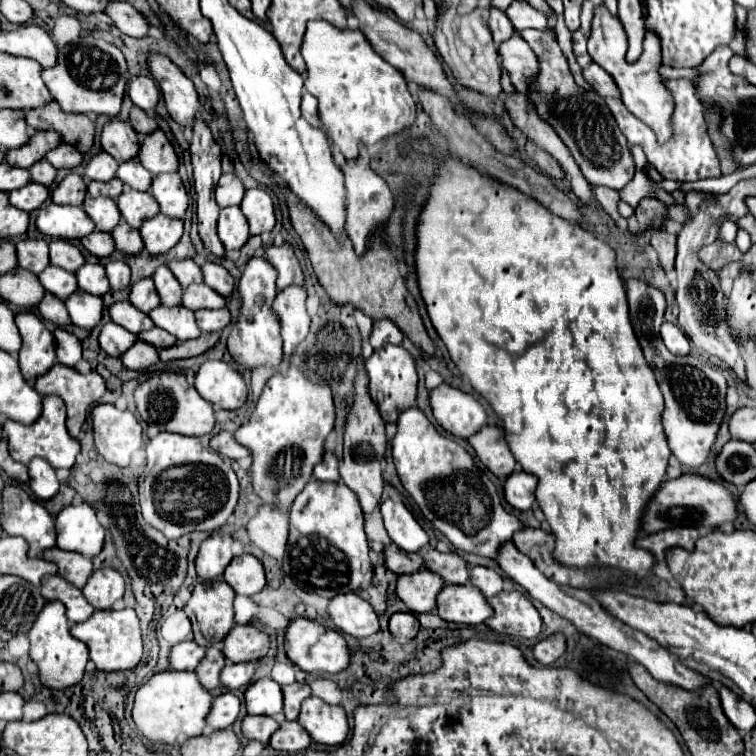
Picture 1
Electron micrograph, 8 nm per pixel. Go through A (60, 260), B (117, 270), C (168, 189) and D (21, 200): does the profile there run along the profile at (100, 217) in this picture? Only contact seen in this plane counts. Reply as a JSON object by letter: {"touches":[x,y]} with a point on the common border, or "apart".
{"A":"apart","B":"apart","C":"apart","D":"apart"}

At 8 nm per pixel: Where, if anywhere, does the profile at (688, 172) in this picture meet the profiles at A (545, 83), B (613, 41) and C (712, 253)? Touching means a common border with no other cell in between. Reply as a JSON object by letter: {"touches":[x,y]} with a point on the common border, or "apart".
{"A":{"touches":[619,127]},"B":{"touches":[649,126]},"C":"apart"}

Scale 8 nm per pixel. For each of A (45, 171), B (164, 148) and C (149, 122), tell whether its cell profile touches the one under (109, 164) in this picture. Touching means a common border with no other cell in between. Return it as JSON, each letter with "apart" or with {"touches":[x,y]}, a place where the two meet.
{"A":"apart","B":"apart","C":"apart"}

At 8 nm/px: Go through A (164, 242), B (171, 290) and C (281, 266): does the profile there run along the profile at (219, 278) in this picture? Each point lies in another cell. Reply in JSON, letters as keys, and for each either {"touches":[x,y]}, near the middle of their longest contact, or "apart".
{"A":"apart","B":"apart","C":"apart"}

